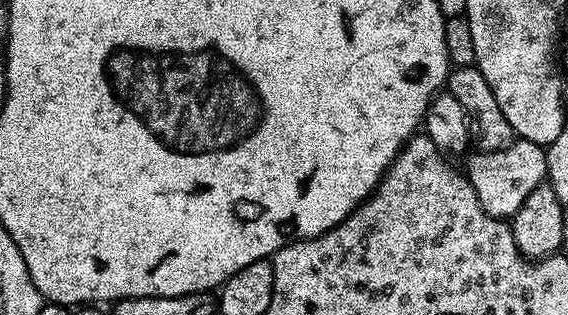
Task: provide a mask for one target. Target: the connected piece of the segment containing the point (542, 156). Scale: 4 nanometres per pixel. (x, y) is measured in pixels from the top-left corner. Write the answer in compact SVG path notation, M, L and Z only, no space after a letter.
M516 138L502 150L494 150L493 152L477 151L475 155L467 157L467 160L469 160L466 175L469 182L474 186L474 194L478 194L478 200L482 204L482 208L496 219L506 220L511 218L517 212L518 207L522 206L522 202L526 200L530 190L534 190L539 184L545 183L548 174L547 151L541 145L529 140Z

